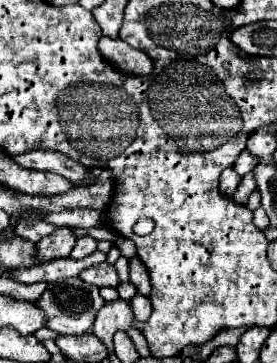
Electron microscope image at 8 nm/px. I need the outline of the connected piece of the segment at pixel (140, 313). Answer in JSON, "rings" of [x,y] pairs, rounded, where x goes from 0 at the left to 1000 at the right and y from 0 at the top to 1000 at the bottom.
{"rings":[[[487,813],[473,829],[473,846],[480,846],[480,862],[487,862],[487,873],[516,873],[516,879],[531,879],[538,868],[545,868],[545,835],[538,835],[538,824],[531,818],[516,818],[516,813]]]}

